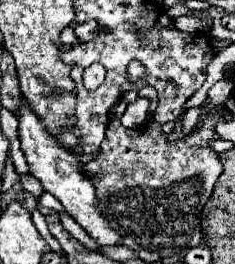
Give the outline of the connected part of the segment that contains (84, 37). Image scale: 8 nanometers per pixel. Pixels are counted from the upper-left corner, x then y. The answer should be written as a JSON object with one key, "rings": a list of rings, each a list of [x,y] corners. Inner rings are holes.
{"rings":[[[85,21],[85,23],[79,23],[77,27],[75,27],[75,35],[79,37],[79,41],[89,41],[89,39],[93,39],[95,35],[97,35],[97,31],[95,31],[95,27],[97,27],[97,23],[95,21]]]}

